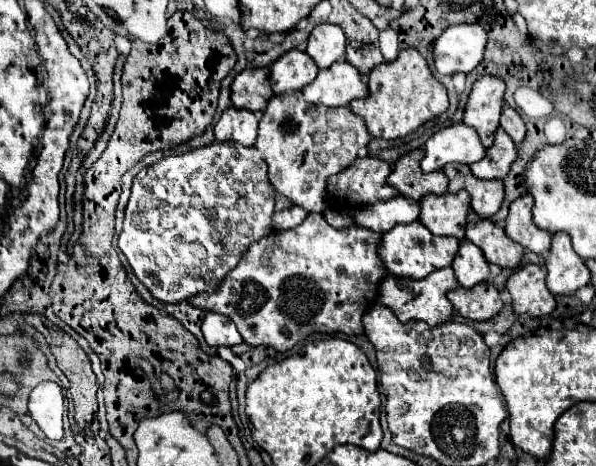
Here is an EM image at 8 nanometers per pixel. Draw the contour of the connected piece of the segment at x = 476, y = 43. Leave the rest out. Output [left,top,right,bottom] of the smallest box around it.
[435,24,487,74]

